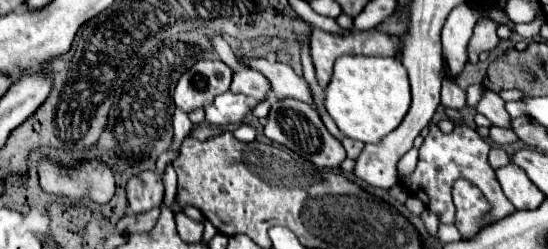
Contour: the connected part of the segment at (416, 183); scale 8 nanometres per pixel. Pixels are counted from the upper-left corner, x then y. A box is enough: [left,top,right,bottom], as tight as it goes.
[402,122,516,224]

